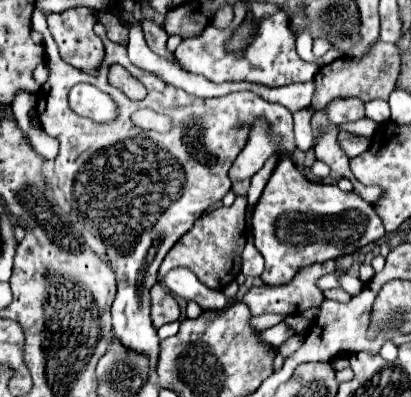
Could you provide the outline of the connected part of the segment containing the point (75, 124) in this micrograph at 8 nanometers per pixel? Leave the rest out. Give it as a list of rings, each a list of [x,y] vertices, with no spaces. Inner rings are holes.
[[[32,16],[32,28],[44,36],[44,56],[50,70],[48,92],[38,104],[38,118],[46,134],[60,140],[60,154],[56,158],[58,188],[64,192],[66,202],[88,220],[106,244],[108,262],[116,272],[118,292],[112,302],[112,326],[116,338],[136,352],[150,356],[150,368],[158,362],[158,334],[150,320],[150,288],[158,282],[158,268],[168,250],[178,242],[182,234],[192,228],[198,216],[208,206],[222,200],[232,188],[228,180],[228,168],[242,152],[248,132],[258,116],[265,116],[272,132],[280,136],[280,148],[265,162],[262,169],[251,178],[247,196],[253,196],[250,206],[255,206],[280,154],[292,156],[296,150],[292,132],[292,114],[278,103],[270,103],[252,92],[234,92],[220,98],[196,98],[184,90],[178,90],[158,76],[136,68],[126,54],[126,48],[106,38],[104,26],[96,22],[94,32],[102,36],[106,46],[104,68],[110,64],[122,64],[136,76],[148,90],[148,96],[140,102],[128,100],[126,94],[108,84],[106,70],[100,68],[98,76],[88,76],[70,64],[62,62],[58,46],[46,26],[46,16]],[[88,82],[110,94],[118,106],[118,116],[112,122],[98,124],[78,116],[68,106],[68,92],[74,84]],[[152,108],[174,120],[174,126],[166,134],[148,132],[136,128],[130,120],[134,110]]]

